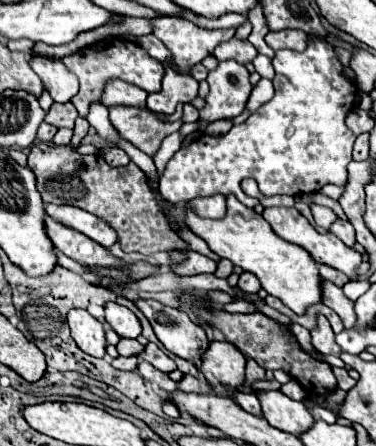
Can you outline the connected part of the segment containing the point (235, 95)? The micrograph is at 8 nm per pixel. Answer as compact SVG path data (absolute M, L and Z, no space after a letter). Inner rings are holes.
M223 61L215 71L209 71L207 83L211 91L205 99L207 105L201 109L199 117L203 125L217 119L233 119L245 109L245 101L251 93L251 83L249 71L243 65L237 61ZM229 75L235 75L237 83L229 83Z

